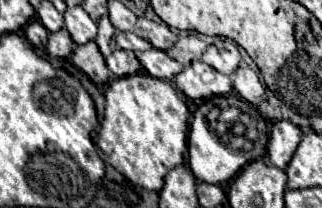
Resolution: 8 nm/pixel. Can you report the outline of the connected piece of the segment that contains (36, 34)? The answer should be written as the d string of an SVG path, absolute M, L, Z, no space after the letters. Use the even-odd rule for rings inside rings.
M29 22L29 24L25 26L25 36L27 36L27 40L29 40L33 46L45 46L49 32L43 28L43 24L39 24L39 22Z

